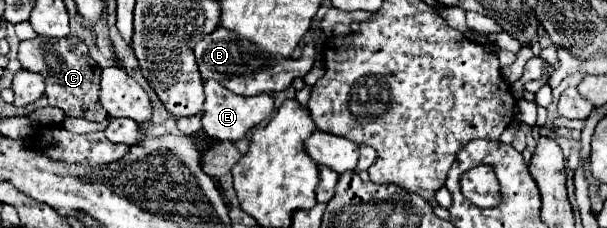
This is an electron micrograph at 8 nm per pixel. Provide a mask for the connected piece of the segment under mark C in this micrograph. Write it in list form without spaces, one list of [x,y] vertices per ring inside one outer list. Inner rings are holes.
[[[37,37],[31,41],[23,41],[19,45],[19,61],[27,71],[47,77],[45,95],[51,107],[59,107],[69,117],[85,117],[97,123],[107,119],[107,111],[101,107],[101,101],[99,101],[101,69],[91,59],[87,45],[79,37],[63,37],[63,39]]]

